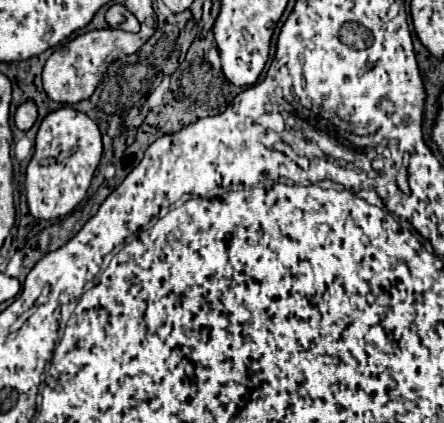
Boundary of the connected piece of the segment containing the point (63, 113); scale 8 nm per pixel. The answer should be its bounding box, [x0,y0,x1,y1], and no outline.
[25,106,101,220]

